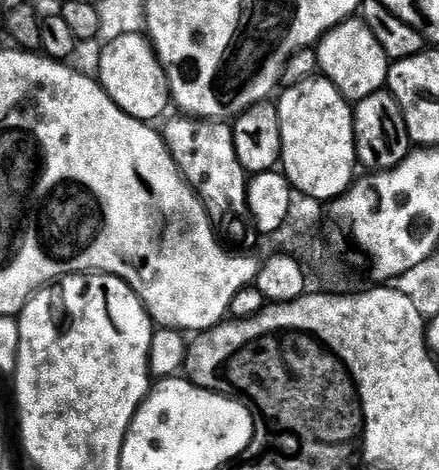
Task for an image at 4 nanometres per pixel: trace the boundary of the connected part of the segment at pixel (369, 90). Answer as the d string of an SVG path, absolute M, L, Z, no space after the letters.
M351 17L338 23L323 35L316 44L318 55L317 70L331 83L351 104L358 103L364 97L372 97L372 93L386 87L386 78L392 62L384 53L380 41L368 29L368 25L360 17Z

